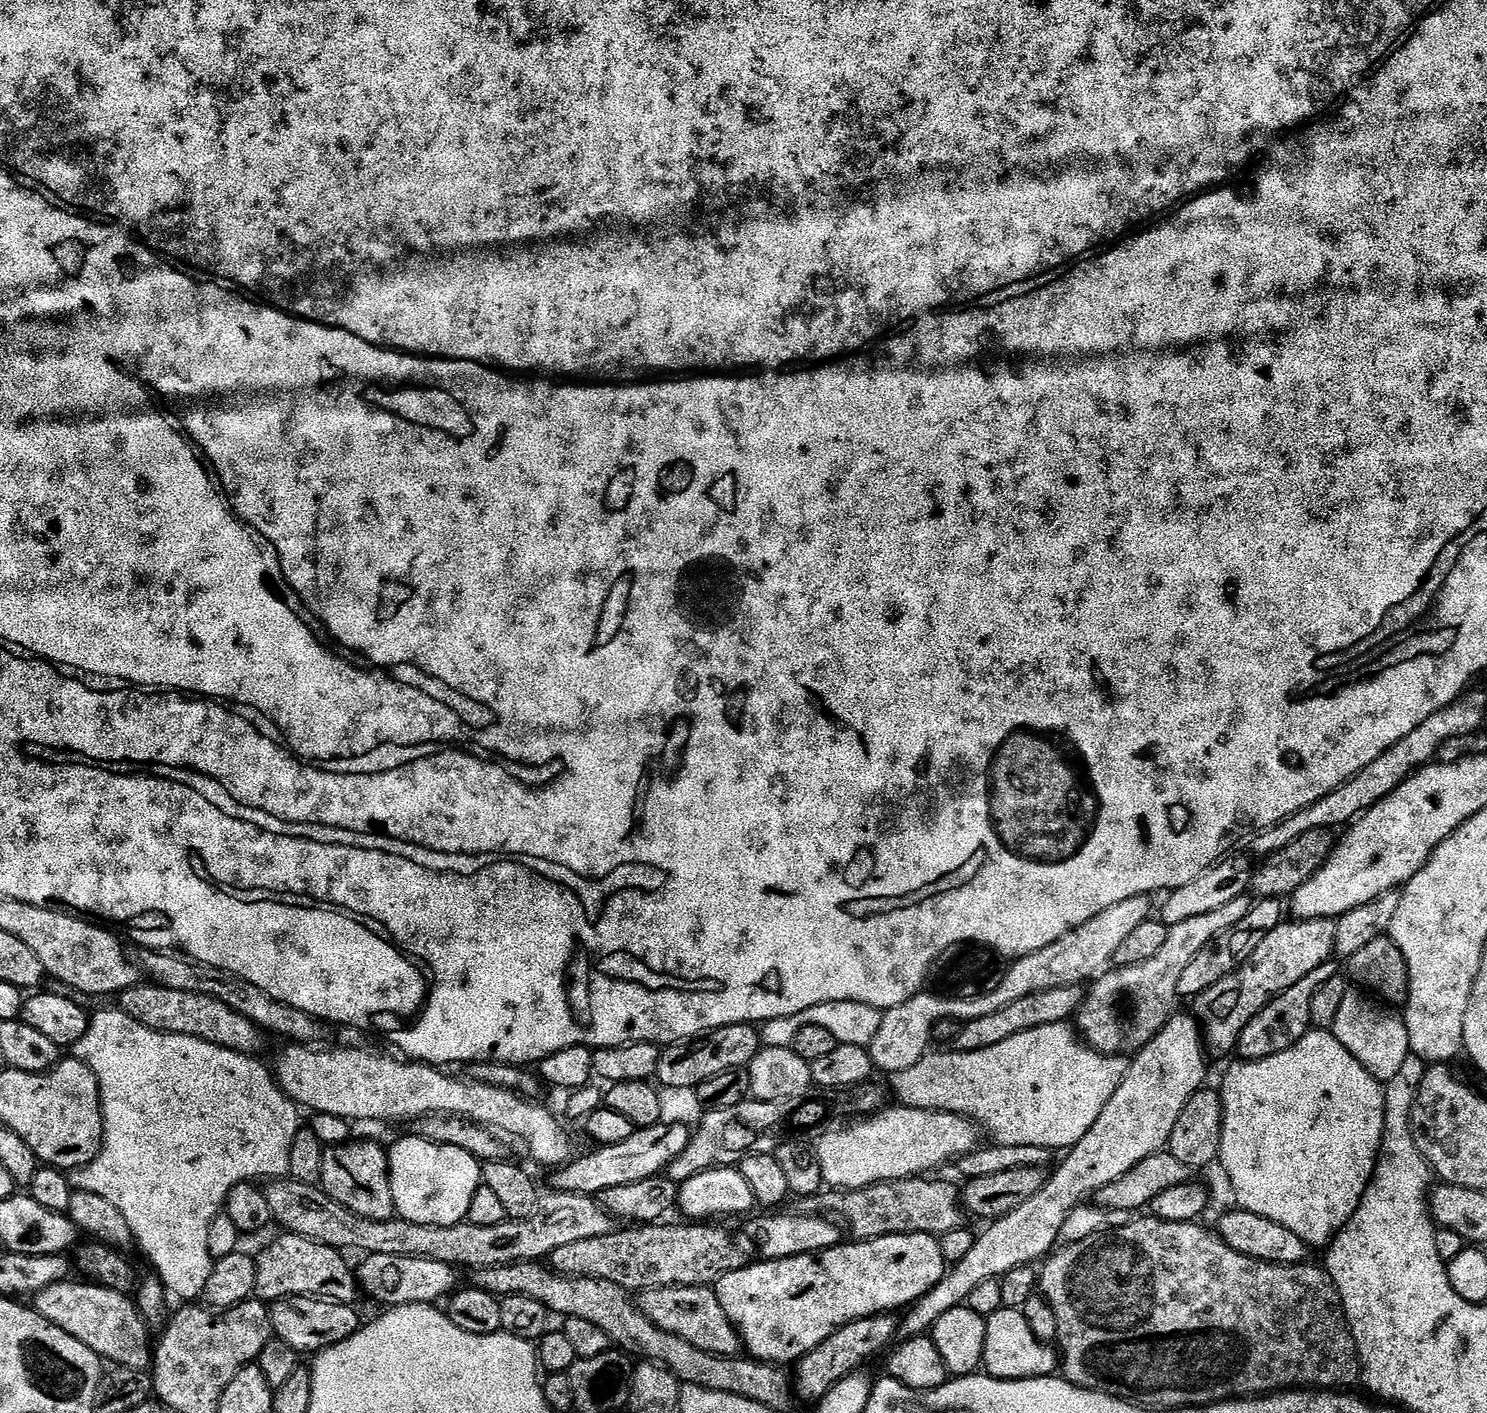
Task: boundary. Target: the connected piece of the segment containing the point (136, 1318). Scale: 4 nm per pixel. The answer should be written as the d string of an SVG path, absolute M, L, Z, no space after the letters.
M71 1279L62 1280L35 1293L36 1312L54 1322L54 1326L62 1326L62 1330L78 1338L78 1342L90 1346L90 1350L94 1350L101 1361L113 1360L113 1365L122 1368L147 1369L154 1355L154 1344L151 1339L148 1341L150 1325L135 1303L125 1293L112 1288L87 1282L72 1283Z

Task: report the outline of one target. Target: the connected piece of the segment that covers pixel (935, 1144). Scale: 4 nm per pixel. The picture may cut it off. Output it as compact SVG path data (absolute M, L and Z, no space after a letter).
M885 1107L867 1118L857 1119L849 1128L828 1132L820 1141L815 1141L816 1157L822 1170L825 1185L832 1190L869 1188L871 1184L887 1184L894 1180L907 1180L909 1176L932 1174L943 1164L959 1161L967 1152L978 1147L977 1125L965 1116L953 1112L933 1112L931 1108Z

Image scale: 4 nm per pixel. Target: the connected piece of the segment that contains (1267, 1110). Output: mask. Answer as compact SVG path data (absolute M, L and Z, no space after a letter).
M1310 1030L1290 1050L1282 1050L1282 1054L1274 1054L1270 1058L1236 1062L1236 1065L1224 1076L1224 1085L1218 1088L1220 1101L1224 1107L1224 1125L1222 1126L1222 1142L1220 1143L1219 1167L1224 1167L1228 1180L1232 1183L1232 1192L1236 1195L1235 1203L1254 1214L1262 1214L1262 1218L1270 1218L1270 1222L1279 1222L1286 1230L1294 1230L1302 1242L1313 1249L1323 1249L1332 1243L1332 1237L1342 1231L1344 1223L1358 1210L1362 1198L1366 1194L1368 1184L1376 1169L1376 1159L1380 1157L1380 1143L1384 1137L1384 1084L1374 1079L1370 1070L1338 1042L1338 1038L1328 1030Z

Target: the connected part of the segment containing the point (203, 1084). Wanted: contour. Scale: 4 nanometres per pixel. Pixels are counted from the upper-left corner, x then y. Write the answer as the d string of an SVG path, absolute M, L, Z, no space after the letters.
M113 1010L113 1012L100 1012L91 1017L88 1022L88 1029L82 1038L78 1038L78 1042L73 1044L70 1049L71 1055L75 1059L81 1060L84 1064L90 1066L90 1070L94 1074L94 1078L98 1080L98 1090L100 1091L100 1109L102 1110L102 1126L104 1127L104 1141L100 1147L100 1152L97 1154L90 1163L84 1168L77 1168L71 1173L70 1179L72 1181L73 1189L77 1192L89 1192L90 1194L98 1194L102 1198L106 1198L106 1202L111 1202L113 1206L118 1209L118 1214L122 1214L122 1218L126 1218L126 1226L130 1226L132 1231L132 1239L135 1247L140 1247L144 1251L144 1256L150 1263L156 1267L155 1275L158 1277L161 1284L164 1285L165 1293L169 1297L177 1296L180 1302L196 1302L204 1295L204 1287L206 1286L206 1278L210 1278L210 1270L213 1266L213 1258L208 1252L208 1231L210 1224L212 1224L214 1218L222 1212L222 1209L228 1203L228 1195L236 1186L245 1182L259 1181L259 1176L268 1176L264 1178L284 1178L288 1176L288 1167L290 1166L290 1146L294 1146L294 1138L299 1134L302 1127L302 1121L300 1121L300 1115L302 1115L301 1109L298 1107L295 1100L288 1097L283 1090L281 1090L279 1083L274 1075L273 1069L268 1068L263 1064L263 1059L247 1056L241 1052L235 1052L234 1050L226 1050L222 1046L214 1046L214 1042L206 1042L205 1040L199 1040L198 1038L186 1038L186 1034L166 1034L165 1032L159 1032L158 1030L150 1030L146 1026L142 1026L142 1022L134 1022L134 1018L130 1018L125 1012L119 1010Z

